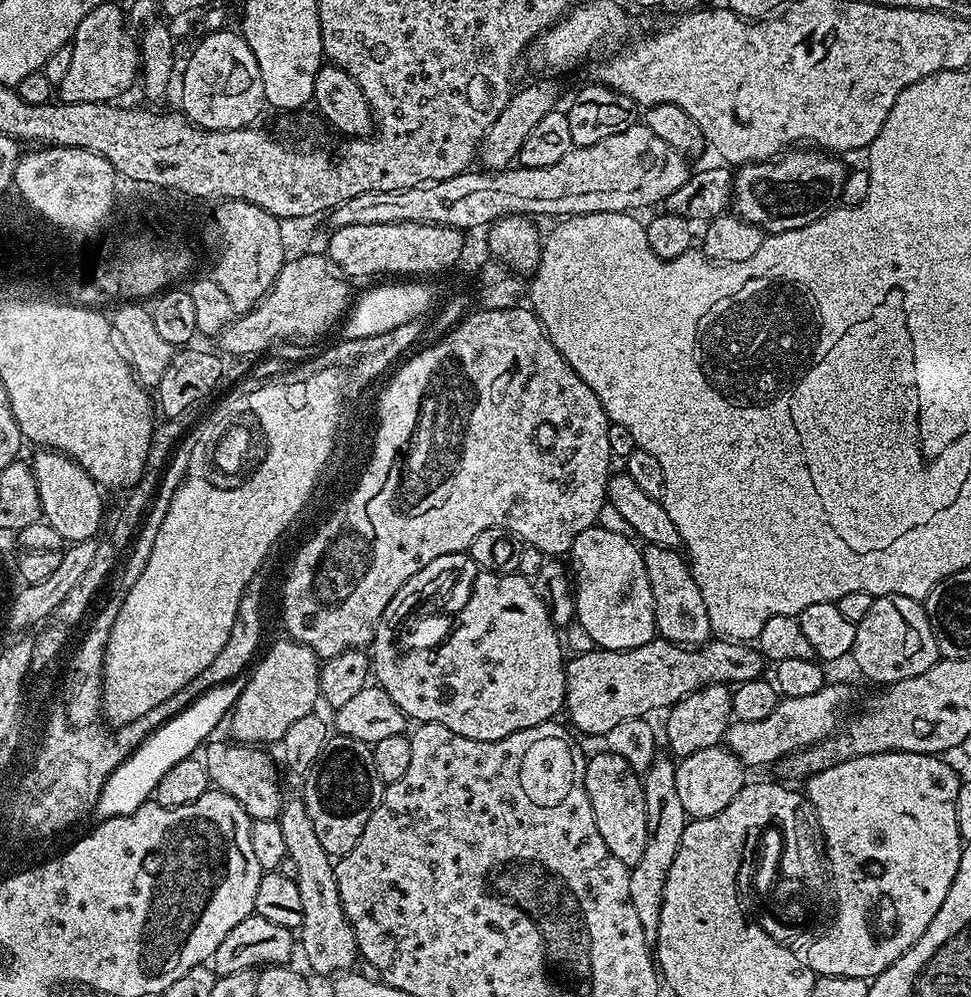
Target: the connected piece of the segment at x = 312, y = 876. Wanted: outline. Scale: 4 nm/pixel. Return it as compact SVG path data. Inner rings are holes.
M285 799L284 809L280 811L278 819L288 847L288 859L292 861L298 894L302 894L302 922L298 929L299 947L300 944L304 947L304 956L318 975L331 977L333 974L347 972L357 963L358 953L354 930L346 918L346 910L338 894L333 857L328 856L326 850L322 850L322 842L318 842L314 834L314 826L310 822L310 814L303 799Z

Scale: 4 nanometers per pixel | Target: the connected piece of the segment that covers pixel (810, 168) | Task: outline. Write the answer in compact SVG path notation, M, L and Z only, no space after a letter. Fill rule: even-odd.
M800 146L770 160L739 165L732 178L731 207L735 215L742 217L746 222L757 224L765 234L798 230L802 226L810 226L810 222L822 218L825 209L835 205L840 199L840 191L849 173L849 169L844 168L840 160L843 159L839 155L829 154L827 151L817 150L812 146Z

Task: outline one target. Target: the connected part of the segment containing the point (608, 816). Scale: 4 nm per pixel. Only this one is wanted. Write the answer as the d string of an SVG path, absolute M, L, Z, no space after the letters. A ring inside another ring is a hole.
M601 750L597 756L589 755L584 765L584 781L586 794L590 798L590 806L594 810L594 822L598 822L598 834L602 834L602 842L610 849L610 854L618 858L618 862L629 866L642 858L642 850L646 850L646 798L641 777L626 762L626 758L618 758L618 754Z

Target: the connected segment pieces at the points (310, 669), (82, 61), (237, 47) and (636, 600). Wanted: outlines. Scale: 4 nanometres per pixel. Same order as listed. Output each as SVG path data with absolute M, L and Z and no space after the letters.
M291 638L283 639L270 645L268 653L264 657L261 655L247 673L246 688L242 690L230 713L233 741L253 746L269 746L275 740L276 743L283 741L286 730L290 730L290 726L294 726L298 718L306 718L306 714L317 711L321 657L310 646L299 644Z
M105 2L86 18L78 26L76 35L70 43L73 46L73 57L70 70L66 73L58 87L58 96L63 103L74 102L112 102L120 96L132 83L137 83L141 75L140 49L134 36L124 29L126 24L126 12L112 2Z
M212 30L200 40L184 68L180 104L185 116L200 128L238 130L255 125L260 111L265 111L264 83L250 50L239 31Z
M593 526L582 530L574 538L570 553L574 565L574 591L576 594L575 623L586 630L589 641L597 649L605 652L621 652L638 646L646 646L657 635L654 594L650 594L650 578L646 578L644 554L639 547L635 548L626 537L612 528Z

